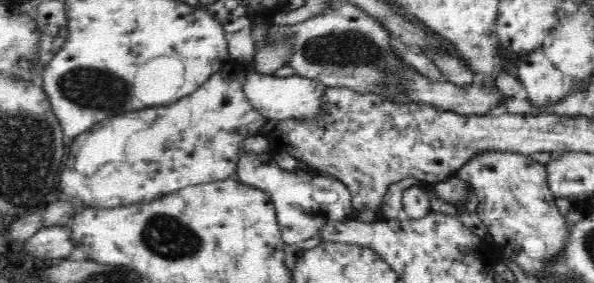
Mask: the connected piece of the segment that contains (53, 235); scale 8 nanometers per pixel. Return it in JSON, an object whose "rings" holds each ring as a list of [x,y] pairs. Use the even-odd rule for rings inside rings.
{"rings":[[[48,226],[36,231],[26,243],[24,249],[38,259],[68,257],[73,249],[70,230],[64,226]]]}

